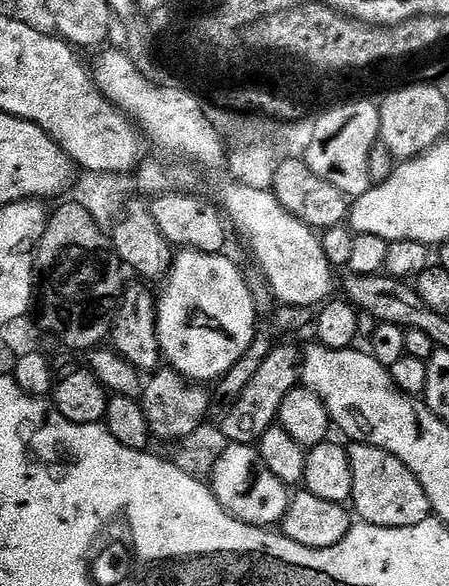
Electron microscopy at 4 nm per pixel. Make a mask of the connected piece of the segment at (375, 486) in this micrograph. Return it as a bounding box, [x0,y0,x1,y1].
[355,451,433,529]

